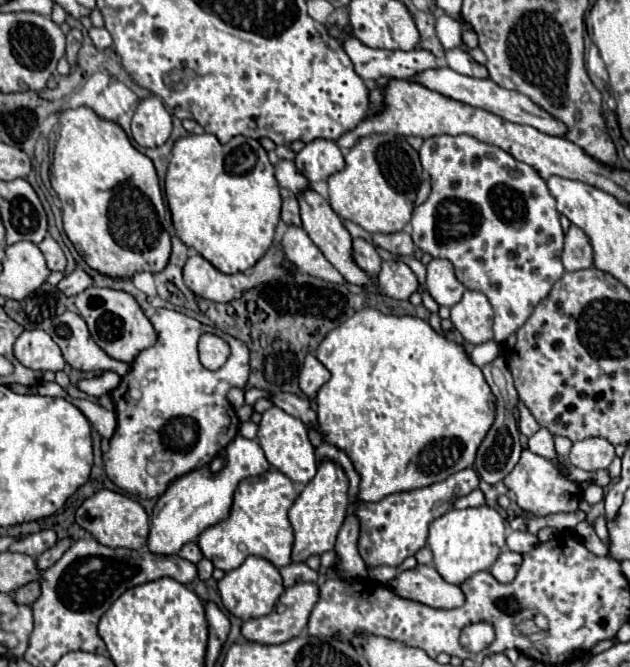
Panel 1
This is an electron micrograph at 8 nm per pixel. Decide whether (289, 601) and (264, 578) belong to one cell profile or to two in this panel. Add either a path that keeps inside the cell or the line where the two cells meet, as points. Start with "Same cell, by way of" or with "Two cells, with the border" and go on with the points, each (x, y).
Two cells, with the border (243, 621), (261, 618), (270, 614), (274, 610), (280, 596), (285, 592), (285, 587)

